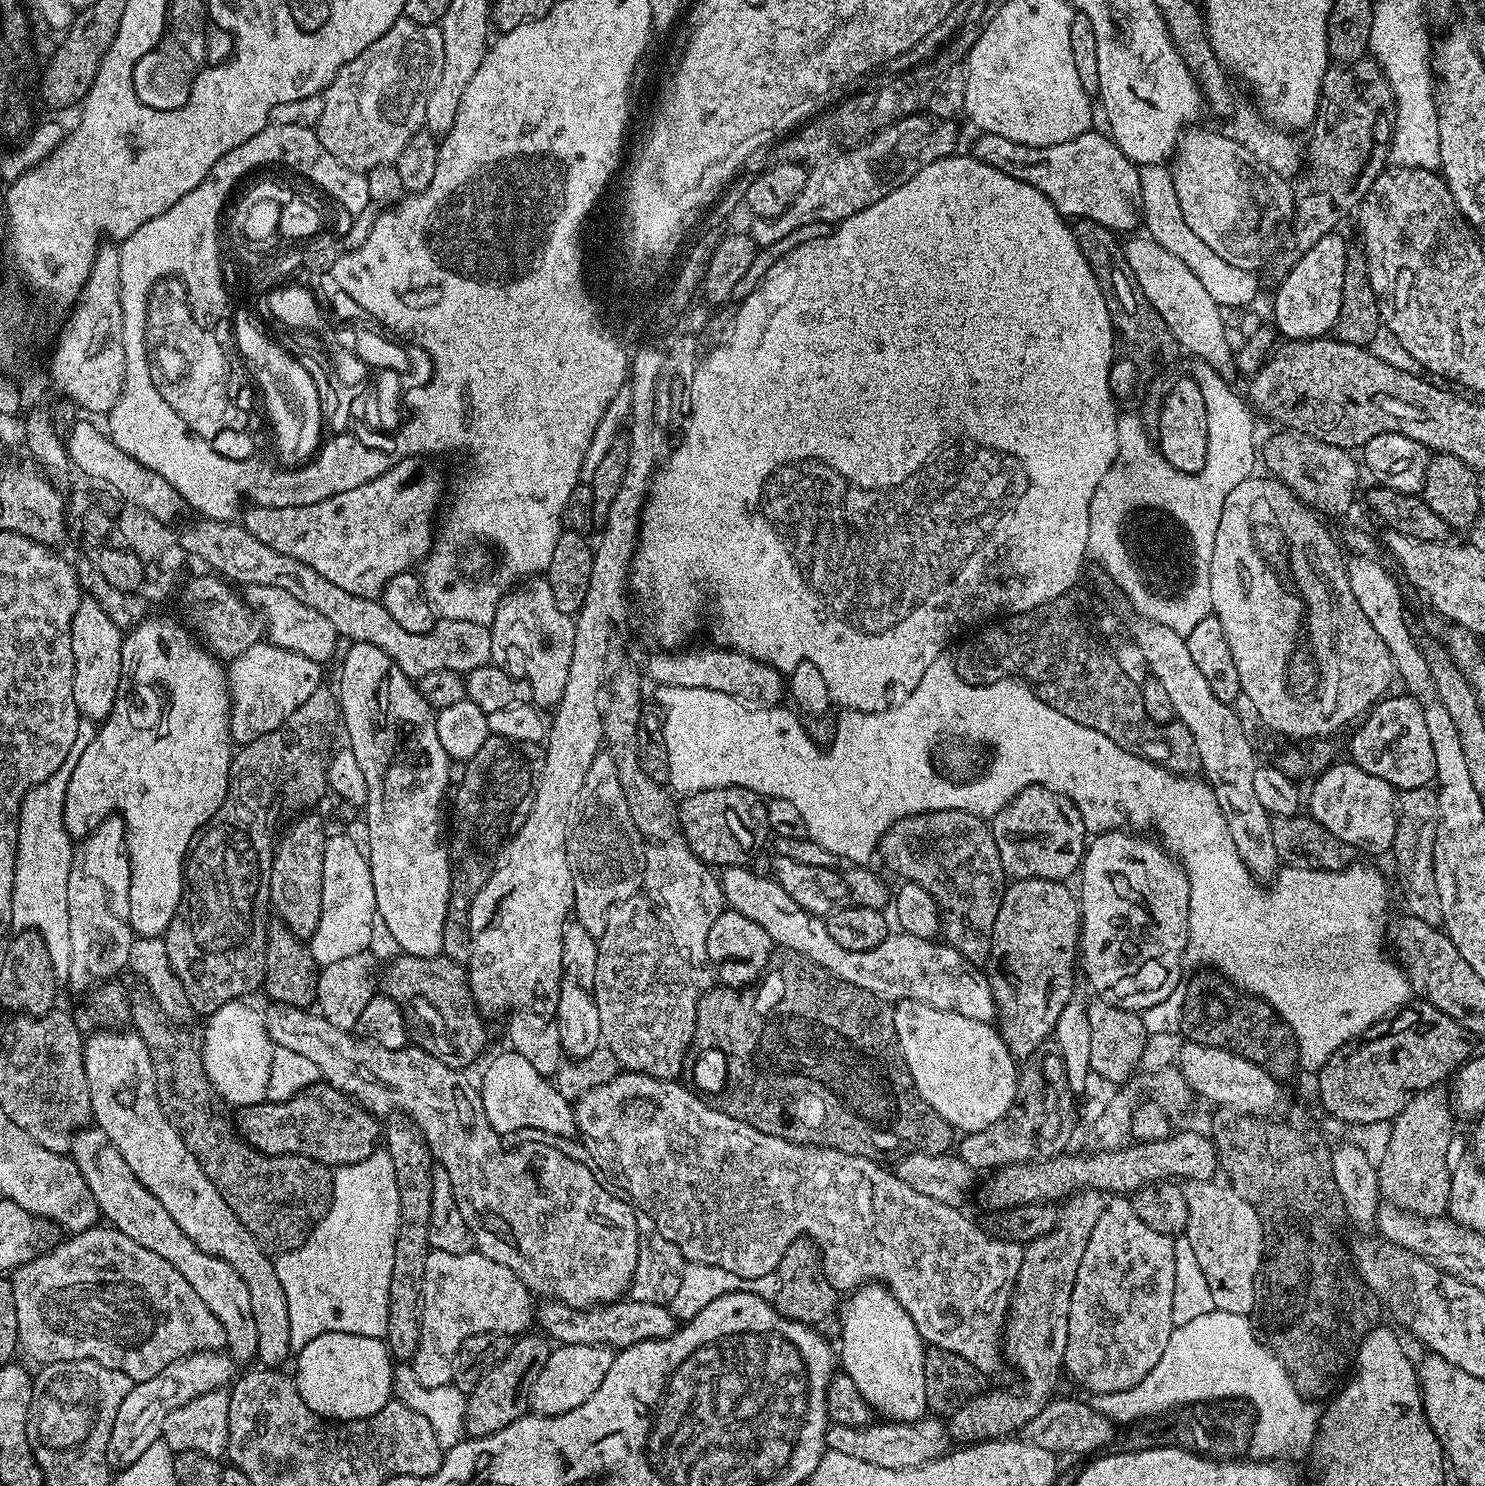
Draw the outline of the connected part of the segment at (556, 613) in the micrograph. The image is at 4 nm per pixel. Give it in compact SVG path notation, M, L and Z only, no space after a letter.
M532 578L505 592L496 607L490 627L492 663L497 668L504 668L513 676L530 682L532 703L537 708L555 709L562 698L562 690L566 690L566 677L570 675L576 621L558 610L547 579Z

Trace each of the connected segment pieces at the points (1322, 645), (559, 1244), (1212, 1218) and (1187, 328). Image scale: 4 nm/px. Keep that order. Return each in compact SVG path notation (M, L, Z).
M1253 474L1246 478L1244 482L1239 482L1238 486L1234 487L1234 490L1230 491L1230 494L1226 497L1225 506L1222 508L1222 518L1218 525L1218 534L1215 535L1214 541L1214 554L1210 561L1210 589L1211 597L1213 599L1212 611L1218 618L1218 622L1222 622L1222 630L1226 630L1226 642L1230 642L1230 654L1234 654L1234 666L1238 666L1238 678L1240 679L1240 691L1243 699L1249 700L1252 703L1252 708L1256 711L1256 716L1269 728L1272 732L1277 732L1280 736L1293 736L1296 740L1302 740L1310 736L1326 736L1330 732L1336 732L1339 728L1344 728L1348 723L1359 721L1361 717L1365 715L1389 691L1388 687L1391 686L1392 680L1394 684L1394 667L1391 660L1390 650L1386 648L1386 643L1382 642L1382 638L1378 636L1376 630L1370 624L1368 618L1362 612L1361 606L1354 598L1354 594L1350 590L1350 582L1347 580L1347 570L1345 568L1345 557L1340 557L1340 550L1342 551L1341 545L1336 545L1334 537L1328 533L1328 528L1323 519L1317 513L1313 512L1307 504L1304 504L1293 492L1287 488L1282 481L1273 478L1271 475Z
M276 1004L270 1008L272 1009L266 1012L267 1027L269 1038L272 1039L277 1049L285 1048L292 1050L295 1054L302 1054L303 1057L310 1058L320 1071L323 1083L334 1086L339 1092L346 1094L351 1100L355 1100L360 1107L372 1113L373 1116L388 1118L393 1113L400 1113L416 1125L417 1130L424 1136L424 1140L432 1152L433 1161L441 1164L446 1170L446 1174L450 1174L454 1198L458 1202L458 1210L462 1210L462 1218L466 1218L466 1226L470 1226L472 1231L475 1251L481 1252L486 1258L490 1258L494 1262L502 1262L502 1266L514 1270L514 1274L527 1286L528 1291L537 1297L566 1302L566 1306L571 1308L586 1309L601 1304L615 1304L631 1289L634 1266L638 1266L638 1242L640 1241L638 1226L636 1225L636 1212L627 1199L621 1198L619 1200L614 1193L607 1192L600 1185L599 1178L586 1165L580 1164L579 1159L566 1158L566 1154L554 1150L554 1146L546 1146L545 1144L520 1144L517 1147L516 1156L512 1152L507 1152L503 1142L500 1141L503 1140L501 1133L496 1132L494 1126L490 1126L490 1118L486 1118L486 1110L482 1106L479 1087L473 1081L471 1084L464 1077L465 1073L461 1069L452 1068L443 1058L437 1056L435 1051L429 1050L427 1047L424 1049L405 1046L398 1050L386 1050L386 1046L373 1044L371 1040L363 1039L352 1032L332 1026L324 1016L315 1011L305 1008L291 1008L284 1004Z
M1190 1180L1183 1185L1188 1211L1186 1239L1190 1250L1194 1250L1194 1258L1198 1258L1198 1266L1202 1269L1206 1283L1210 1286L1216 1311L1251 1317L1256 1307L1256 1286L1264 1262L1262 1222L1258 1222L1258 1214L1254 1206L1250 1206L1250 1202L1243 1200L1227 1183L1216 1183L1212 1180Z
M1133 235L1131 238L1125 239L1123 245L1124 257L1134 274L1136 287L1142 290L1142 294L1154 306L1154 310L1158 310L1162 322L1166 322L1166 326L1170 326L1170 334L1174 334L1181 349L1185 353L1189 352L1192 356L1201 356L1214 371L1221 372L1224 376L1234 372L1234 345L1232 346L1228 341L1228 332L1224 329L1225 313L1220 305L1214 302L1214 298L1210 298L1210 294L1203 288L1202 282L1198 282L1194 270L1190 270L1190 266L1186 266L1186 262L1182 262L1182 258L1178 258L1170 250L1166 250L1166 246L1158 246L1158 242L1154 242L1147 235Z

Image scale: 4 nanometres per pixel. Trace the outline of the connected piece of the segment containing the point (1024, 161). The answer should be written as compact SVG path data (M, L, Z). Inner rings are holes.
M1096 131L1041 148L1010 142L1002 134L980 132L970 155L986 166L994 166L994 170L1002 170L1002 174L1010 174L1010 178L1018 178L1018 182L1034 186L1065 218L1093 220L1117 234L1135 233L1141 227L1144 207L1140 168L1122 154L1111 135Z

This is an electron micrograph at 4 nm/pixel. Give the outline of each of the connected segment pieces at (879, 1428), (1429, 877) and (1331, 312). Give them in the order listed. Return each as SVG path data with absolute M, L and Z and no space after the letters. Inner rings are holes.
M925 1418L912 1424L880 1423L884 1424L873 1422L862 1428L829 1423L824 1439L827 1451L847 1454L850 1458L862 1458L862 1462L870 1462L870 1466L882 1466L882 1470L921 1468L949 1451L950 1437L943 1419Z
M1426 786L1401 793L1397 799L1397 809L1395 840L1390 854L1398 870L1407 906L1405 909L1409 915L1426 922L1427 925L1439 927L1443 923L1442 902L1434 873L1434 843L1437 841L1440 811L1435 789Z
M1340 234L1318 238L1306 254L1279 281L1272 312L1276 315L1275 331L1284 335L1285 341L1318 340L1335 329L1338 310L1342 310L1342 278L1346 278L1349 245Z

